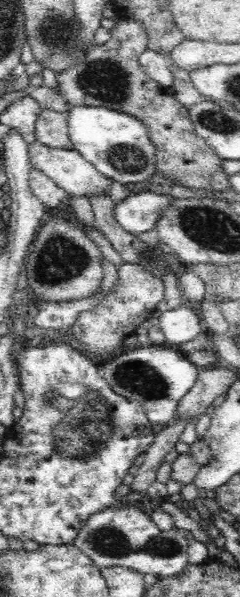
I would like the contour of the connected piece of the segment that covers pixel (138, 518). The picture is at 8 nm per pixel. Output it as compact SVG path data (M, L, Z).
M137 503L105 508L83 525L80 535L73 541L97 567L128 566L142 574L153 573L161 579L175 577L187 567L189 543L190 536L185 532L177 529L161 531Z

